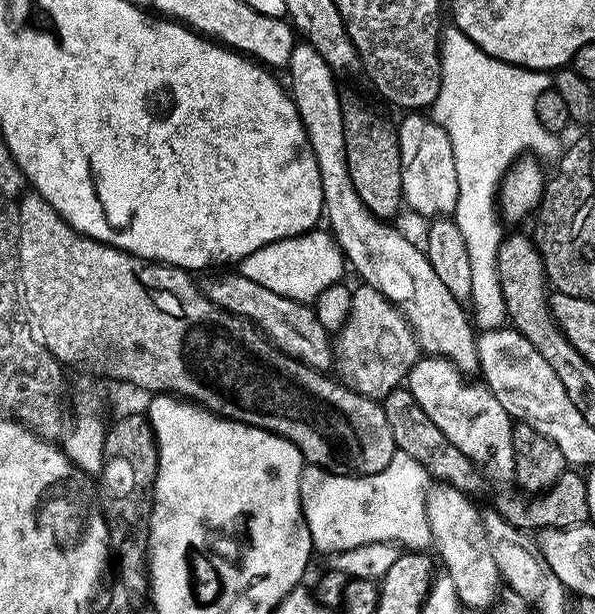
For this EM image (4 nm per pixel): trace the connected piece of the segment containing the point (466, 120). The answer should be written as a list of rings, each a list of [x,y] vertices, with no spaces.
[[[454,27],[443,30],[441,56],[443,82],[433,107],[433,119],[449,135],[457,163],[459,202],[453,220],[465,237],[469,253],[479,257],[483,277],[487,277],[487,265],[491,265],[491,253],[495,253],[495,236],[501,232],[497,198],[504,177],[524,155],[544,159],[560,152],[560,138],[541,127],[537,117],[537,101],[552,88],[553,82],[546,72],[519,69],[485,55]]]

